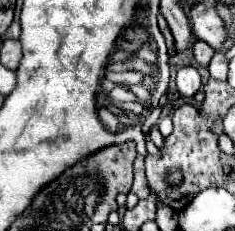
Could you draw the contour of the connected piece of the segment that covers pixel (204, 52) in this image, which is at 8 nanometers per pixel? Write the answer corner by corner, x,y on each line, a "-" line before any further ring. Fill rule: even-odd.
195,41
193,53
195,53
197,65
199,65
201,69
207,69
207,67
209,67
209,61
211,61
211,57
213,57
213,49
211,49
207,43
203,43
203,41

